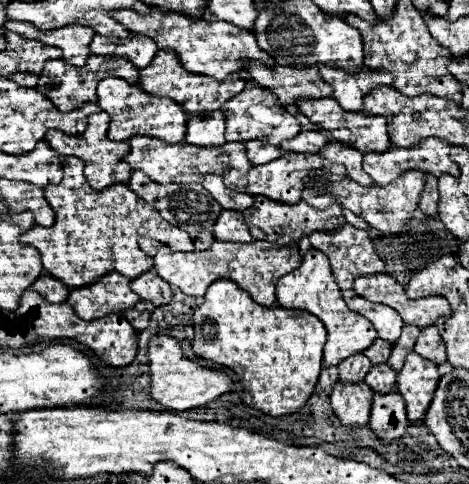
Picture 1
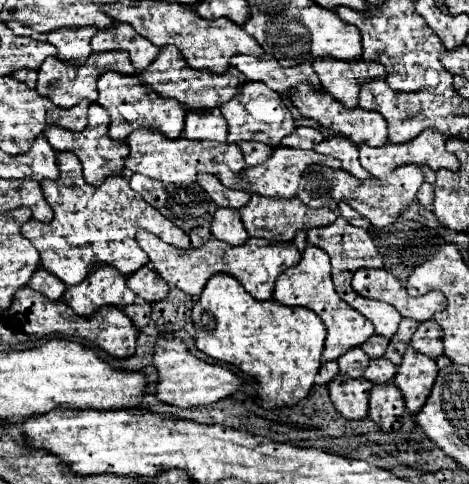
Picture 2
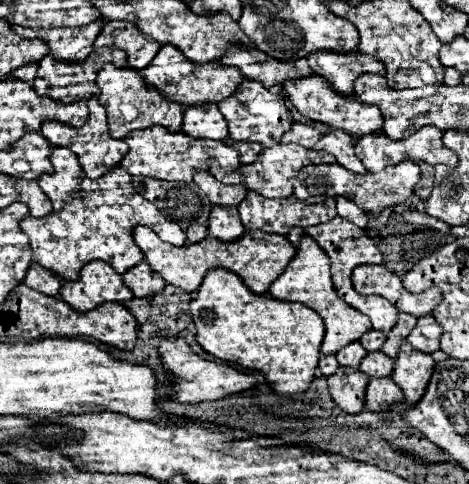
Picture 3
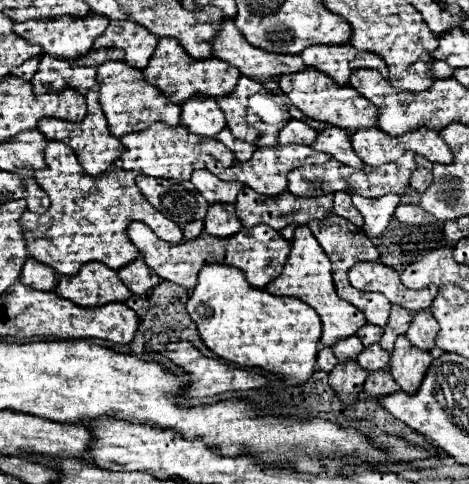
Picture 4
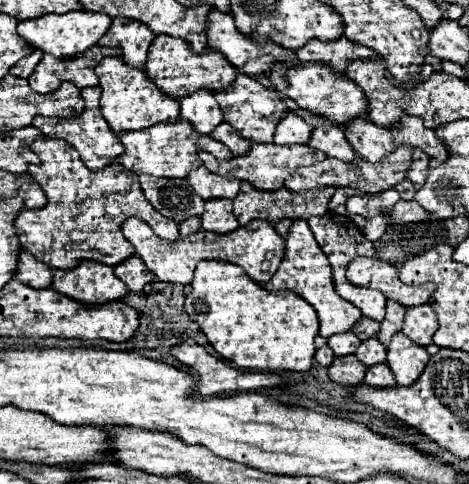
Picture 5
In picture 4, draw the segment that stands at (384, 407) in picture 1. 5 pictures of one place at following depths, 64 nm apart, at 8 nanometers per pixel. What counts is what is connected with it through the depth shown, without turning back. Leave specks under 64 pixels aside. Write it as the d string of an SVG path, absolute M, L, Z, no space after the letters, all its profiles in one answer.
M384 368L384 372L370 372L368 380L364 382L364 392L368 398L380 398L384 394L392 394L400 390L400 386L394 382L392 374Z

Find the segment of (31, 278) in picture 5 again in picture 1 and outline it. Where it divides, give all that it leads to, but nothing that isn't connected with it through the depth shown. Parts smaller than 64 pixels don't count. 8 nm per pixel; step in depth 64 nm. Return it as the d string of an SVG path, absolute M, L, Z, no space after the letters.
M46 272L36 278L36 282L32 284L32 290L42 294L50 302L64 302L68 292L70 292L60 280L56 280L54 276L48 276Z

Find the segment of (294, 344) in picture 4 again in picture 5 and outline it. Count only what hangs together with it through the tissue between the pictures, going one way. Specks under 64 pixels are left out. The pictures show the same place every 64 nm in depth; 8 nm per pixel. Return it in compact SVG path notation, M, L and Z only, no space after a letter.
M202 260L194 270L192 292L186 294L184 310L200 324L214 350L236 368L280 372L306 372L314 360L314 338L318 334L316 310L292 290L268 292L234 264Z

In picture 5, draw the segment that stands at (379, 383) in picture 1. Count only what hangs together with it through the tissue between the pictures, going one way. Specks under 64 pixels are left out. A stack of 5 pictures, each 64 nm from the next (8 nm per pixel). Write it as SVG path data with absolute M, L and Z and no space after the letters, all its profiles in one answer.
M376 336L372 340L362 340L362 344L356 348L354 354L364 366L386 362L386 348L384 348L384 344L380 344L380 340Z

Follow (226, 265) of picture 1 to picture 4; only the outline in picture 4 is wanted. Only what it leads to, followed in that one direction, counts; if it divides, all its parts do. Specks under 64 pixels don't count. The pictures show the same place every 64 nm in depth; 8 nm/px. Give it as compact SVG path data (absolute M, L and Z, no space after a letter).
M130 222L128 228L128 238L132 244L138 248L140 256L144 262L162 278L168 282L174 282L184 288L194 288L196 286L196 276L198 270L204 266L204 262L218 262L218 264L230 264L246 272L246 280L256 286L264 288L270 280L274 280L280 272L282 266L288 258L290 252L290 242L280 236L274 228L268 228L266 224L256 224L252 228L242 228L236 232L236 236L228 238L216 238L208 234L200 234L194 240L182 240L180 244L170 244L160 240L144 222Z

